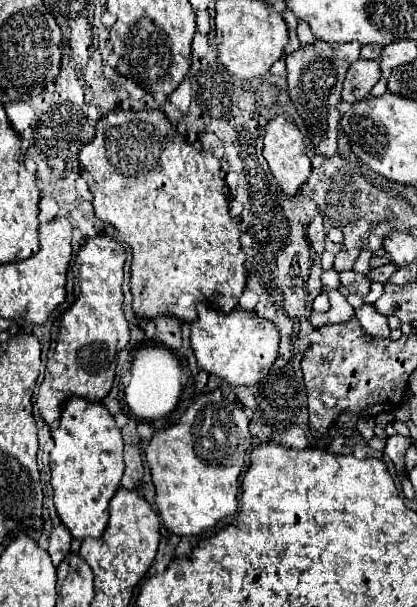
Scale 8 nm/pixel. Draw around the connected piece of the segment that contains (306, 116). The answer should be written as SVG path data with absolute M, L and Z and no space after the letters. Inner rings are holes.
M316 39L312 45L304 45L286 57L290 97L312 135L312 143L314 143L318 155L324 155L324 157L336 155L336 137L338 137L336 127L340 121L338 103L342 101L340 85L344 83L348 67L358 57L360 57L360 43L352 41L352 43L344 43L344 45L334 45L334 43L326 43L322 39Z

